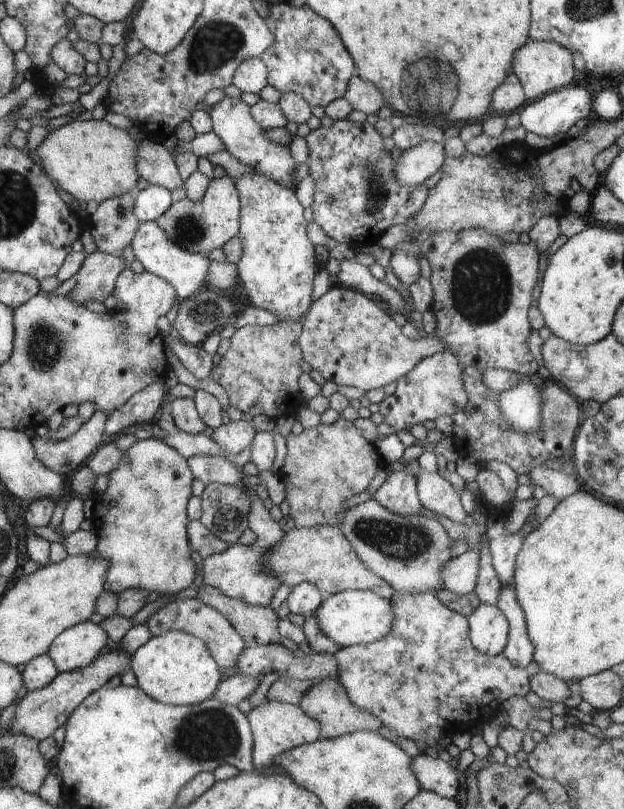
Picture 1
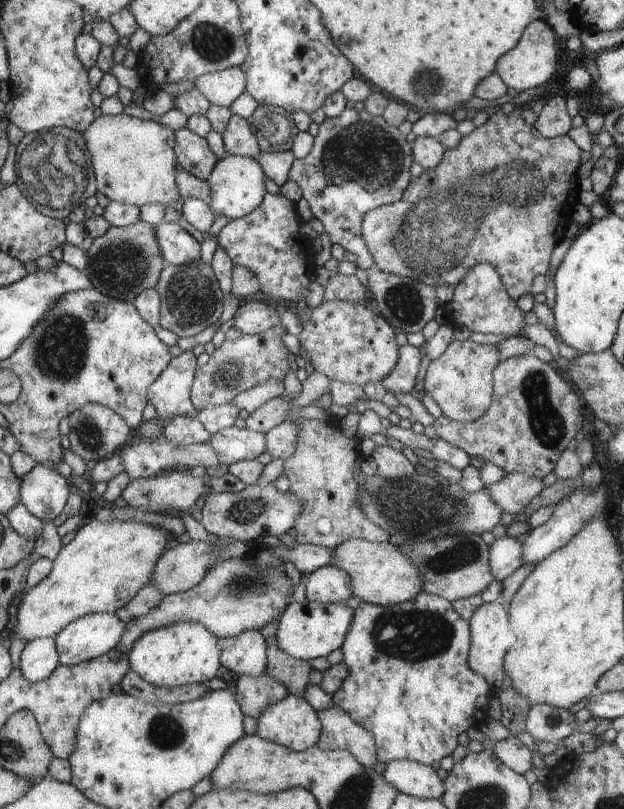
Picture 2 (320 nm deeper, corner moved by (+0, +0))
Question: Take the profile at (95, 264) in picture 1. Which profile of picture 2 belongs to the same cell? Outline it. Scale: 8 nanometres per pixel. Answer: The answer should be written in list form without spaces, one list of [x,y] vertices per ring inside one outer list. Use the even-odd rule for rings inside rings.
[[[138,219],[127,227],[112,227],[95,238],[87,250],[88,264],[82,271],[90,280],[91,288],[106,296],[133,302],[143,290],[154,289],[167,262],[162,256],[152,223]]]

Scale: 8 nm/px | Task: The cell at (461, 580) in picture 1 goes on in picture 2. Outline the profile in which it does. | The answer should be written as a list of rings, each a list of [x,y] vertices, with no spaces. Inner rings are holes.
[[[507,536],[495,540],[490,546],[492,572],[497,581],[503,581],[514,574],[523,562],[523,543],[516,538]]]

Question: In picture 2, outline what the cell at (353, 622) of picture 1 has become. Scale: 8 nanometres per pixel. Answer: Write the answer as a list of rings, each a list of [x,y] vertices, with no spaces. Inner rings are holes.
[[[309,601],[307,604],[290,603],[277,620],[275,639],[277,647],[295,659],[308,661],[327,657],[337,648],[343,646],[343,640],[354,620],[354,604],[348,606],[340,603],[319,603]]]

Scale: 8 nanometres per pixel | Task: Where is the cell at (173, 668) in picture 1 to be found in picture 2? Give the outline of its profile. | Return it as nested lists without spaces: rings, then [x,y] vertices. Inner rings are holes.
[[[180,621],[167,627],[155,628],[154,631],[145,632],[127,654],[130,670],[159,687],[204,684],[212,680],[220,670],[219,639],[203,624],[192,621]]]

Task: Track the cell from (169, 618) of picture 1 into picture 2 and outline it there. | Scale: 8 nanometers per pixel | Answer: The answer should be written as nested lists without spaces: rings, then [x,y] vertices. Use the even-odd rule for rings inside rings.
[[[246,631],[235,637],[219,639],[223,647],[222,661],[224,668],[232,670],[236,674],[251,677],[259,677],[267,674],[267,639],[260,631]]]

